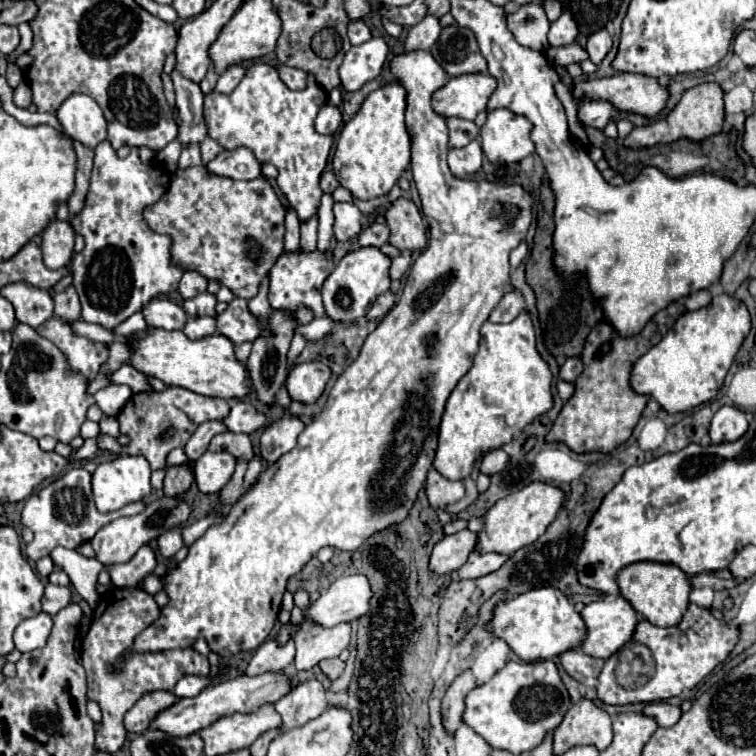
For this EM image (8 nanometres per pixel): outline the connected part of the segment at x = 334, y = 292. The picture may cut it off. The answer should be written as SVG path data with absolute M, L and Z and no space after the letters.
M359 248L347 252L343 260L335 266L335 270L329 274L321 290L327 316L335 322L355 322L359 318L365 318L375 298L389 290L389 266L391 260L379 248Z

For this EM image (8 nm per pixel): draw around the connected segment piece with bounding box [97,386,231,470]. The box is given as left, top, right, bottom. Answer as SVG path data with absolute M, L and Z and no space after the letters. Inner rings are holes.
M169 386L163 392L155 392L155 390L139 392L139 394L133 394L129 398L125 408L117 416L119 430L131 438L131 444L129 446L119 446L119 442L113 436L99 434L97 436L97 446L101 450L109 450L113 454L141 454L149 460L151 470L159 470L159 468L167 466L167 454L173 448L185 446L189 442L191 434L195 432L195 428L201 422L225 420L225 416L229 414L229 408L231 408L229 402L223 400L223 398L207 398L207 396L195 394L195 392L185 390L185 388L177 388L177 386ZM181 418L187 418L187 420L181 420ZM169 426L177 428L177 434L171 440L161 440L159 434L163 430L167 430Z

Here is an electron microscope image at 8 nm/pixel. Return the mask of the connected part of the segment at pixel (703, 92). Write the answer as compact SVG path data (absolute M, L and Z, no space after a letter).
M705 82L695 88L689 88L683 92L677 106L671 110L671 114L661 120L647 126L635 126L631 134L623 140L627 148L647 148L655 146L659 142L673 142L679 138L691 138L691 140L705 140L717 132L721 132L725 120L725 104L723 104L723 90L717 82Z

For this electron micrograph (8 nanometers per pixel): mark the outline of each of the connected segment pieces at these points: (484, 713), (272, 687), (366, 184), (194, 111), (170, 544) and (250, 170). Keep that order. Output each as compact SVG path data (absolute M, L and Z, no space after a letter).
M507 662L489 682L473 688L465 696L463 722L483 736L491 748L521 754L537 748L545 732L561 724L569 704L571 700L555 662Z
M265 672L261 676L245 676L239 674L233 680L225 680L219 682L215 686L205 688L199 696L195 698L183 698L177 704L173 704L171 708L163 710L151 724L151 728L159 728L163 732L167 732L169 736L189 736L201 728L207 728L209 724L217 722L223 716L229 714L249 714L249 712L257 712L263 704L273 704L277 702L281 696L285 696L291 690L291 680L285 672Z
M393 80L383 84L363 100L361 110L341 128L333 156L333 172L341 186L359 200L385 196L409 166L411 132L405 124L405 100L407 92L401 82Z
M173 72L171 78L181 118L177 140L187 148L189 144L199 144L207 138L207 126L203 120L203 92L199 84L183 78L179 72Z
M169 530L165 532L159 540L157 540L157 546L159 546L159 554L163 558L171 558L177 550L181 550L183 546L183 540L181 540L181 530Z
M245 146L237 150L223 150L221 156L207 164L207 168L217 176L233 180L253 180L261 176L261 162Z

